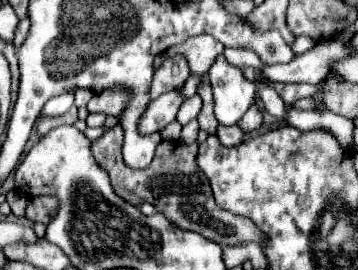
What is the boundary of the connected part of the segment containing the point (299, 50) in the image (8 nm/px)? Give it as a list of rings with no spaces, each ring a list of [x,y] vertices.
[[[298,36],[294,43],[291,45],[293,52],[297,55],[300,55],[314,47],[316,43],[310,39],[308,36]]]

